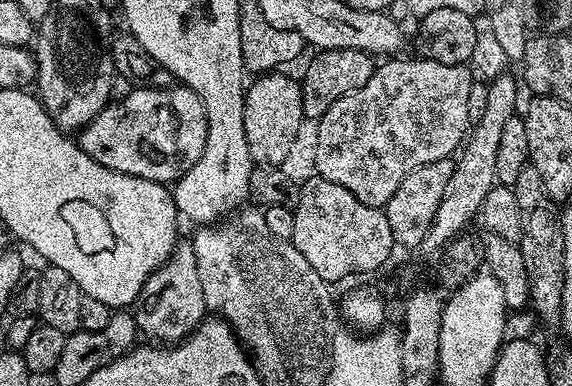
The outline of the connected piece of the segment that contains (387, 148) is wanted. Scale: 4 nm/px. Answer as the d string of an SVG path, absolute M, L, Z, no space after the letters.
M393 56L382 61L385 63L382 66L380 63L374 69L371 80L367 80L367 84L363 84L363 88L335 100L335 104L331 104L331 108L327 108L327 112L323 112L323 116L316 119L315 122L315 126L317 126L317 143L313 146L313 166L317 169L314 170L316 177L331 180L333 184L343 184L343 188L347 188L347 192L351 192L351 196L355 196L355 200L363 200L363 204L368 206L382 208L386 206L391 200L391 196L395 196L395 188L399 188L399 184L403 184L403 180L407 180L407 176L411 172L415 172L415 168L423 168L423 164L431 164L435 160L443 160L456 155L459 147L466 141L471 129L471 123L467 116L467 99L471 92L471 84L475 80L474 71L468 65L439 64L435 60L420 56L405 57Z

